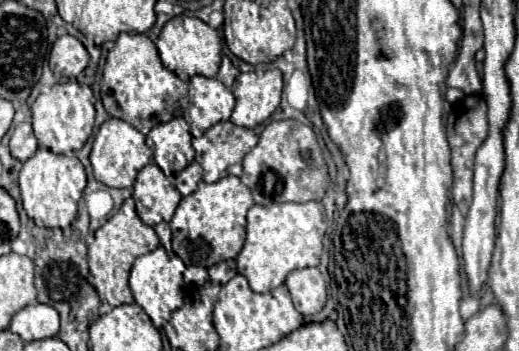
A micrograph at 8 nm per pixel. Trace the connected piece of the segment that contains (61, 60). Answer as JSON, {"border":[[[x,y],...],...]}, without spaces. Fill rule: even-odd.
{"border":[[[62,35],[56,39],[50,51],[50,69],[58,79],[80,75],[90,61],[86,47],[72,35]]]}

